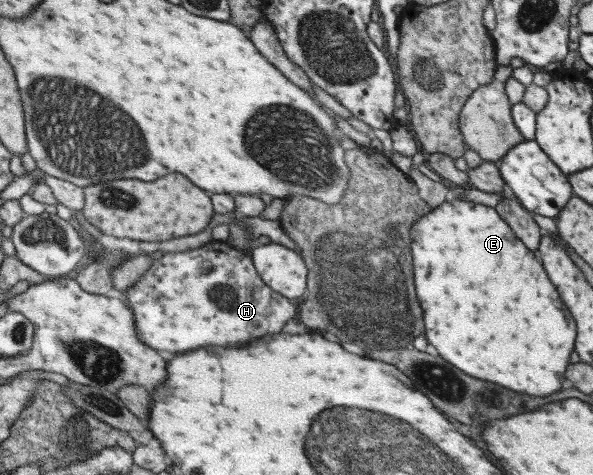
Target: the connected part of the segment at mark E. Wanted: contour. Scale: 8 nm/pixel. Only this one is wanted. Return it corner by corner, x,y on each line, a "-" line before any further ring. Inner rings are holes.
467,200
446,201
409,227
417,301
423,309
425,337
441,359
469,377
497,383
505,389
545,397
559,391
563,371
573,351
575,325
547,279
542,263
527,250
495,209

